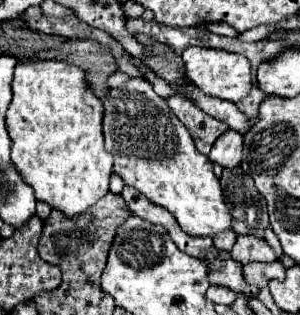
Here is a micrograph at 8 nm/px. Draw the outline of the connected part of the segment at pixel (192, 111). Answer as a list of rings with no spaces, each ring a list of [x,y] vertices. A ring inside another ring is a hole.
[[[174,95],[166,99],[166,103],[176,113],[176,117],[182,121],[182,125],[188,129],[188,133],[192,135],[196,149],[204,155],[208,155],[214,141],[230,129],[228,125],[222,125],[222,121],[202,113],[192,101],[184,99],[182,95]]]

